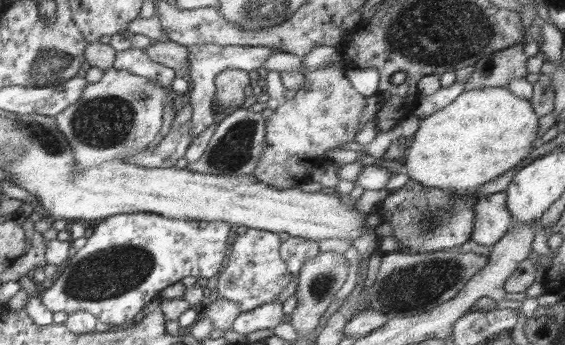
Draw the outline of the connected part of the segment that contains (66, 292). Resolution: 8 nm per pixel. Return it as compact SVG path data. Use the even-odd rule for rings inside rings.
M150 212L105 218L96 225L82 249L71 254L66 268L46 284L47 288L41 292L41 300L45 308L54 313L87 311L112 328L126 326L167 286L179 282L185 276L199 279L217 274L223 268L223 260L227 256L229 232L231 226L225 221L173 220Z

